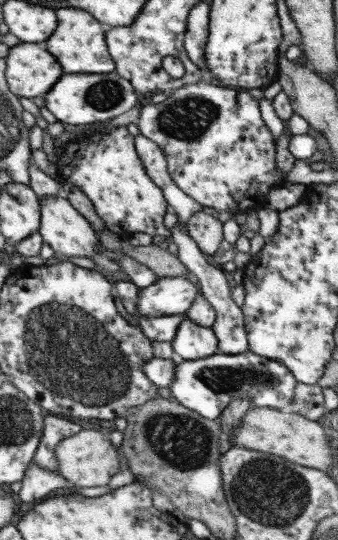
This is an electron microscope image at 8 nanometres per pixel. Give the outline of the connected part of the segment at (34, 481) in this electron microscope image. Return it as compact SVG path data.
M33 461L26 466L20 482L21 487L17 496L22 502L22 508L47 499L50 493L68 485L68 482L61 475L58 475L55 471L38 467Z

